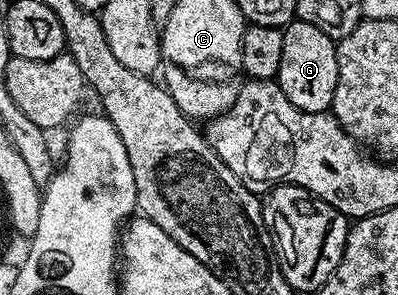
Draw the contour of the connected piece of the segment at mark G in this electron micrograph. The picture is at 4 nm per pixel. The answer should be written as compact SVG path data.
M298 18L285 24L283 30L283 61L279 61L275 82L283 89L291 105L304 111L328 112L333 106L335 85L339 77L337 43L329 39L323 29Z

